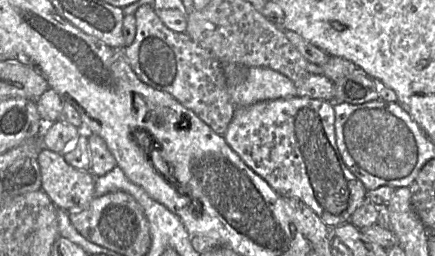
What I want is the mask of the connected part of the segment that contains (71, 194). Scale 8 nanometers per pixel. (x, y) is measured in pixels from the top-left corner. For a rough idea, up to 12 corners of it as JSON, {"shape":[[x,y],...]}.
{"shape":[[61,153],[38,155],[42,190],[57,208],[81,209],[95,176]]}

